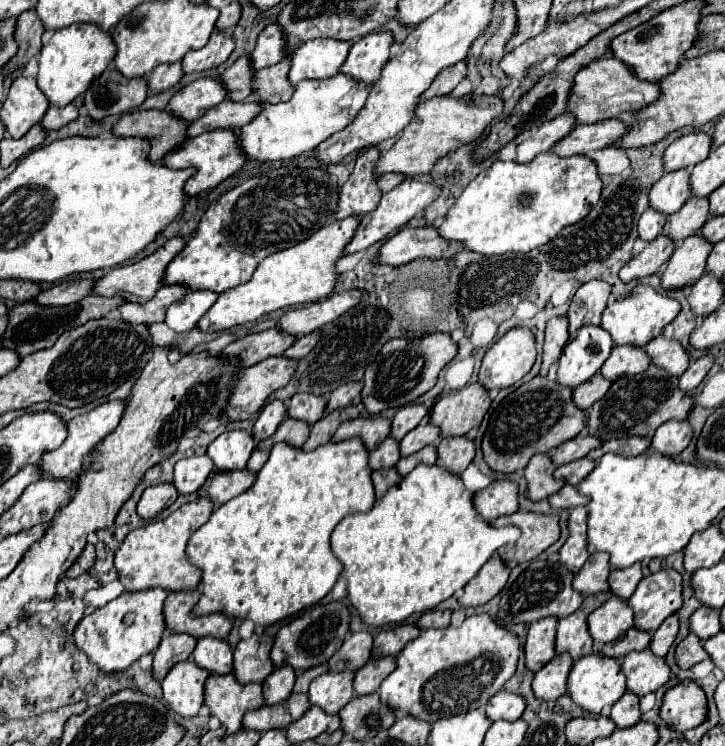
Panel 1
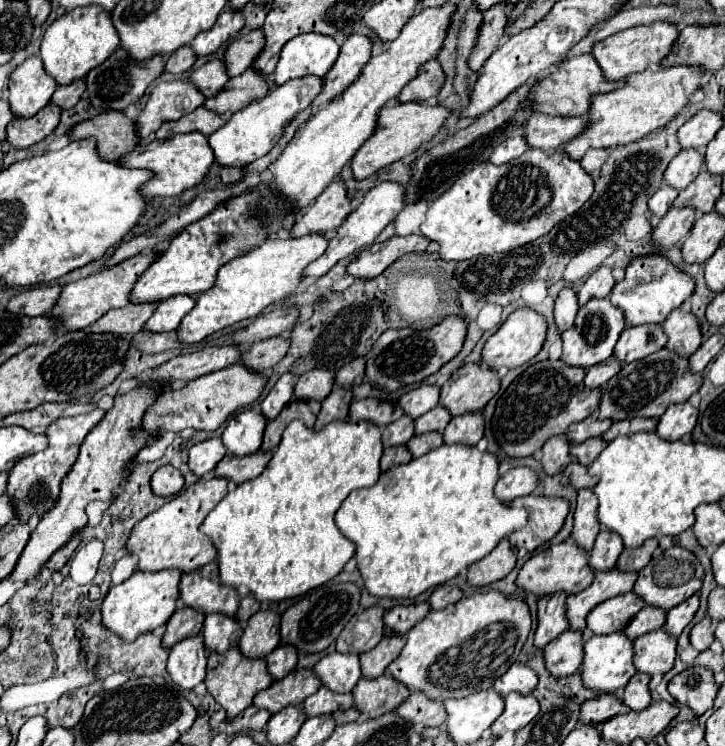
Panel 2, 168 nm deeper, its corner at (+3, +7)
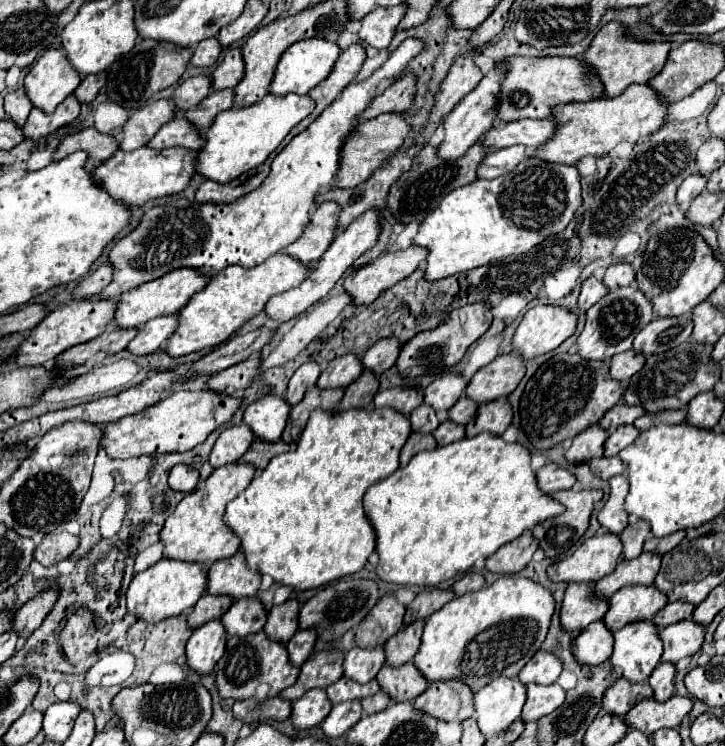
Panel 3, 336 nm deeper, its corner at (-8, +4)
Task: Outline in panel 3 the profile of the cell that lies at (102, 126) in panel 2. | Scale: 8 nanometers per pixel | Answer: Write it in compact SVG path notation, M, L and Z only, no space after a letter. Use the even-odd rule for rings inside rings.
M94 127L78 131L74 135L68 135L60 141L56 153L54 153L54 161L60 161L76 151L86 151L88 159L84 163L84 169L88 173L94 171L96 165L100 165L102 161L106 161L114 151L118 151L118 141L110 135L102 135L98 133Z

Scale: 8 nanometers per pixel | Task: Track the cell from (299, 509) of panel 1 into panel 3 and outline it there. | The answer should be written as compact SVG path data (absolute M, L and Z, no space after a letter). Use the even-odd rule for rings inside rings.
M392 407L348 409L342 413L326 409L312 411L298 447L272 457L268 467L228 503L224 521L242 539L242 551L248 565L258 573L272 575L274 581L290 585L298 591L316 589L360 571L370 553L376 549L376 533L362 505L364 491L398 469L398 455L410 433L408 415Z

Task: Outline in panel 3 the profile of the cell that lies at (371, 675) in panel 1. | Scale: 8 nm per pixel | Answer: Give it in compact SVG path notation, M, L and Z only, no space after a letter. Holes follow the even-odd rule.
M416 619L414 623L406 625L402 631L398 631L394 637L390 637L384 643L386 651L386 665L404 665L414 659L420 639L422 639L422 629L424 629L424 619Z

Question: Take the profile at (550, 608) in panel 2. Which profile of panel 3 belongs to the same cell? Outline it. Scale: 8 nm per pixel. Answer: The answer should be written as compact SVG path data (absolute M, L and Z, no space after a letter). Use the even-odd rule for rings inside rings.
M570 583L560 611L562 627L578 633L594 621L600 621L608 611L608 599L596 595L596 583Z

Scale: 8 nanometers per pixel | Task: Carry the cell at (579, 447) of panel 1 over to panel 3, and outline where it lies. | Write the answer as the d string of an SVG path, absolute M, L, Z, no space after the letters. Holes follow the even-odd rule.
M618 403L618 405L614 405L604 417L602 417L602 421L600 421L600 425L604 427L604 429L608 429L608 431L614 431L616 427L620 427L620 425L628 425L628 423L634 423L638 417L642 417L646 411L644 411L644 407L640 407L640 405L632 405L632 407L628 407L626 403Z

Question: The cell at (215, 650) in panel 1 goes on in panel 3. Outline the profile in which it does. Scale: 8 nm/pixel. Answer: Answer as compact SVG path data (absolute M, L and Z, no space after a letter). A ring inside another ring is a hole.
M260 597L238 599L220 619L228 631L228 635L244 637L250 633L258 633L266 623L266 609Z

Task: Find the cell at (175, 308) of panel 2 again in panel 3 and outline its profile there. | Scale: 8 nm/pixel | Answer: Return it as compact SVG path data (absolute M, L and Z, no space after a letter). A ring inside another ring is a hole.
M176 315L150 319L144 327L138 329L138 335L126 345L126 349L132 355L150 355L166 343L172 331L176 331Z

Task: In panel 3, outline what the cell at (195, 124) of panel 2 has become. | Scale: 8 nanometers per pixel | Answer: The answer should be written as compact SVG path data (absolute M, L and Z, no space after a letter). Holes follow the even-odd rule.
M176 115L172 121L164 123L158 133L148 141L152 149L166 149L166 147L184 147L194 149L200 147L200 131L192 131L188 123L184 123L182 115Z

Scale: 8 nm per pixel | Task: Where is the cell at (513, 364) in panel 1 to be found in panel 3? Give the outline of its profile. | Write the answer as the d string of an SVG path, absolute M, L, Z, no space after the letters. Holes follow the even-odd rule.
M536 305L520 321L520 327L512 339L514 351L526 361L554 351L576 331L578 317L558 305Z

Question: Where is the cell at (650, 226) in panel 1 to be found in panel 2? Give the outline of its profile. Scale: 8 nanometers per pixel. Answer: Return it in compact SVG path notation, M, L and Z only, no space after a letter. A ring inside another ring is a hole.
M661 186L651 198L649 198L649 202L647 202L647 206L649 206L649 212L653 214L653 216L657 216L657 218L663 218L665 214L667 214L667 210L671 208L671 204L673 204L673 200L677 198L677 190L675 188L669 188L669 186Z

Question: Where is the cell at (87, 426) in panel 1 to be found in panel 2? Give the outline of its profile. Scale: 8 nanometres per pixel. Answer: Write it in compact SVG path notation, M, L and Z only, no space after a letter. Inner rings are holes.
M93 408L87 414L79 414L79 416L65 416L55 420L53 424L49 424L47 428L47 436L49 436L49 446L43 452L37 452L33 456L25 456L21 458L13 470L9 472L9 488L7 494L13 496L19 512L23 512L23 516L19 518L21 522L27 522L31 514L43 514L47 512L55 500L57 500L57 492L59 492L59 484L61 484L61 476L65 476L65 472L73 466L73 462L77 460L79 454L79 446L83 442L83 438L89 434L89 430L105 416L105 410L101 408Z

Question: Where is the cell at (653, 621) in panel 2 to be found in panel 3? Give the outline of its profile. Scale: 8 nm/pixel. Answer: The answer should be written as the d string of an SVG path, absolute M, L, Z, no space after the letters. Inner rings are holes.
M672 601L668 603L662 611L656 613L654 617L654 623L662 629L662 627L668 627L672 623L678 623L678 621L684 621L688 617L692 617L692 611L696 609L696 605L688 603L688 601Z

